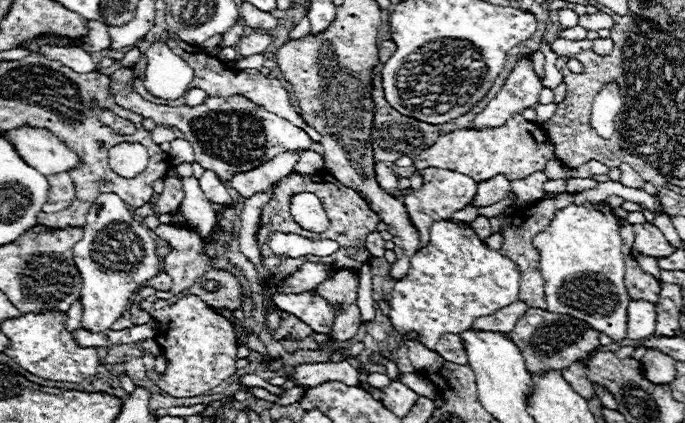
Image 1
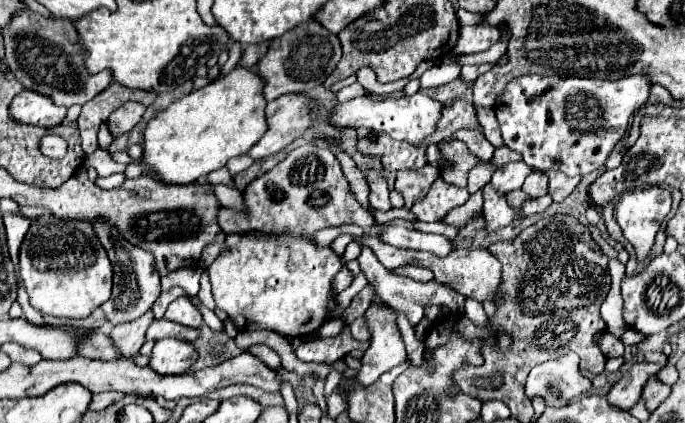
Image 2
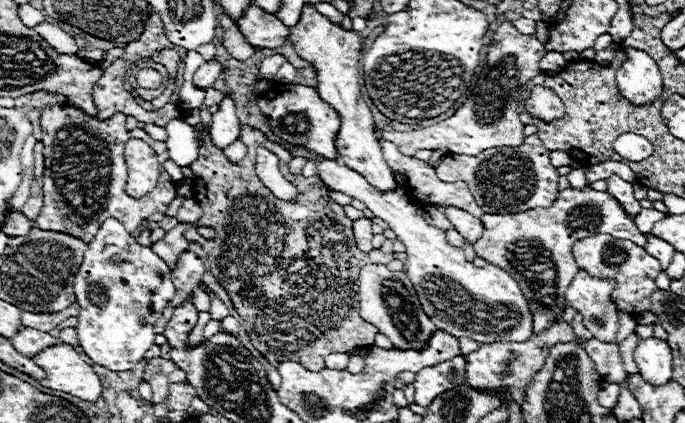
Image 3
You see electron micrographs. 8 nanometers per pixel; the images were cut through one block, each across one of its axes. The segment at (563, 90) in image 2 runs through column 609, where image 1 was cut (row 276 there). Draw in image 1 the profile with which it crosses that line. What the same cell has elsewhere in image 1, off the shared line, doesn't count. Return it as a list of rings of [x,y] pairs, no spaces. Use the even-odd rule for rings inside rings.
[[[116,194],[98,196],[86,216],[84,236],[72,248],[74,264],[82,276],[82,328],[98,334],[110,330],[110,326],[122,318],[134,292],[148,284],[162,270],[162,260],[156,254],[156,242],[152,230],[134,220]]]

